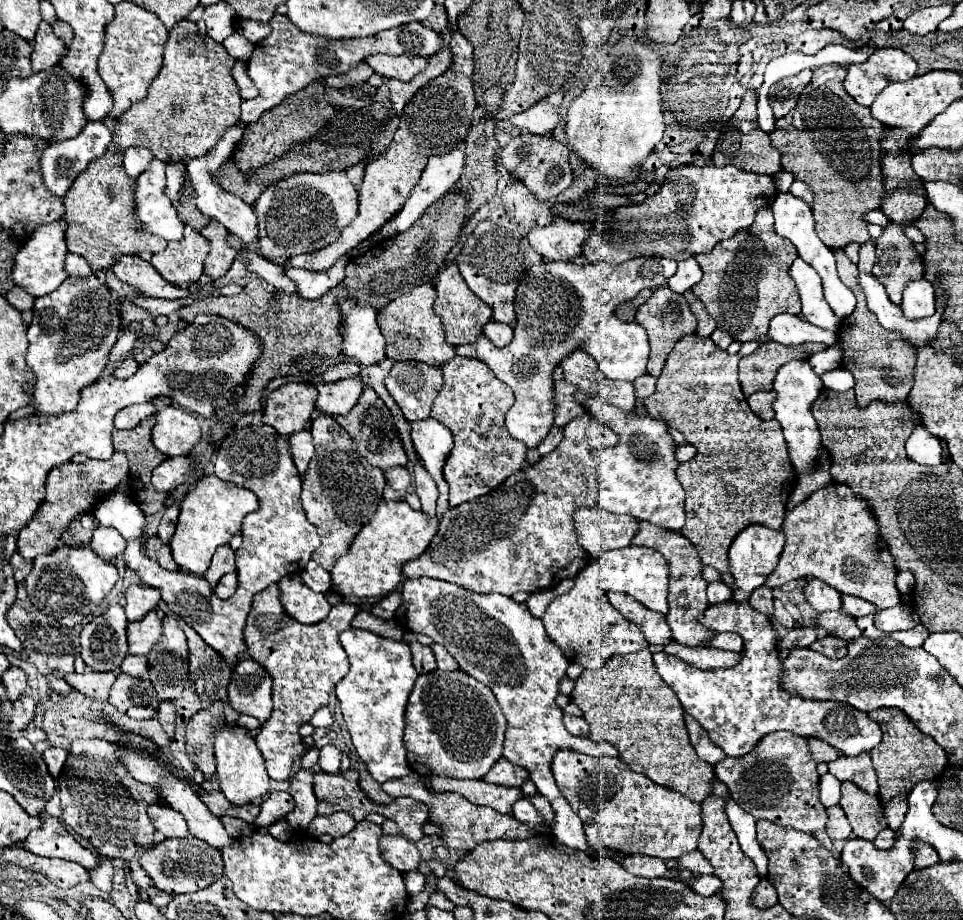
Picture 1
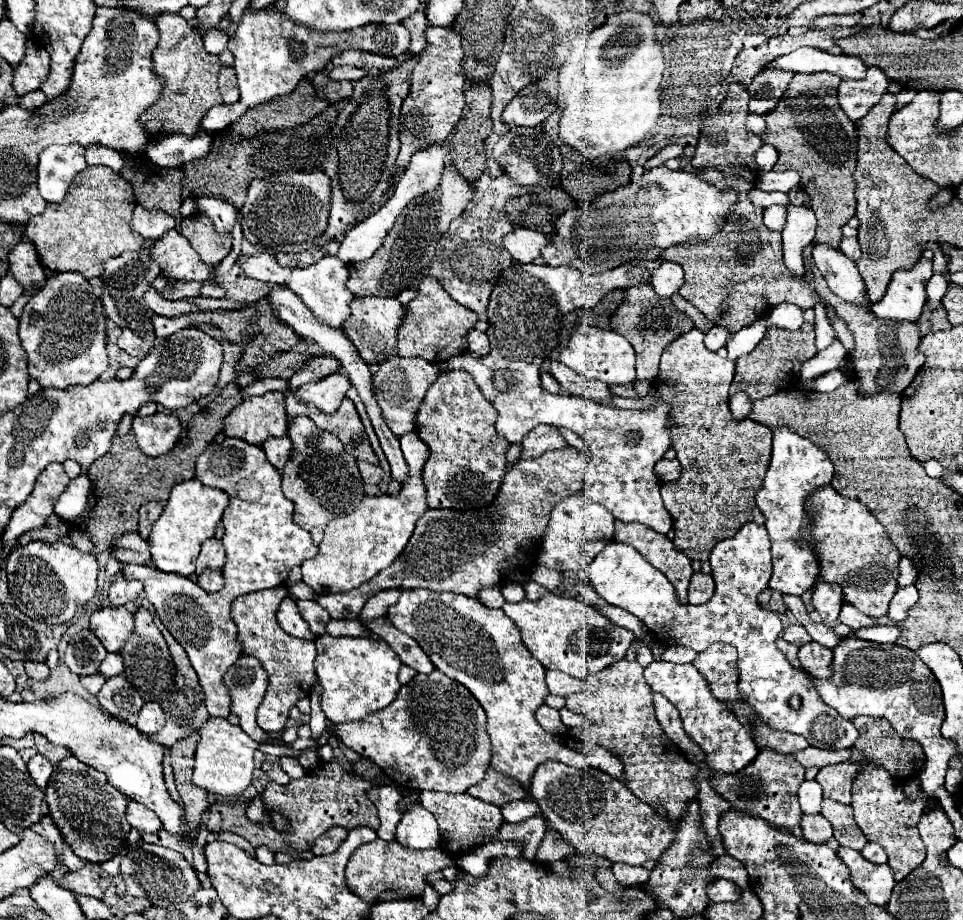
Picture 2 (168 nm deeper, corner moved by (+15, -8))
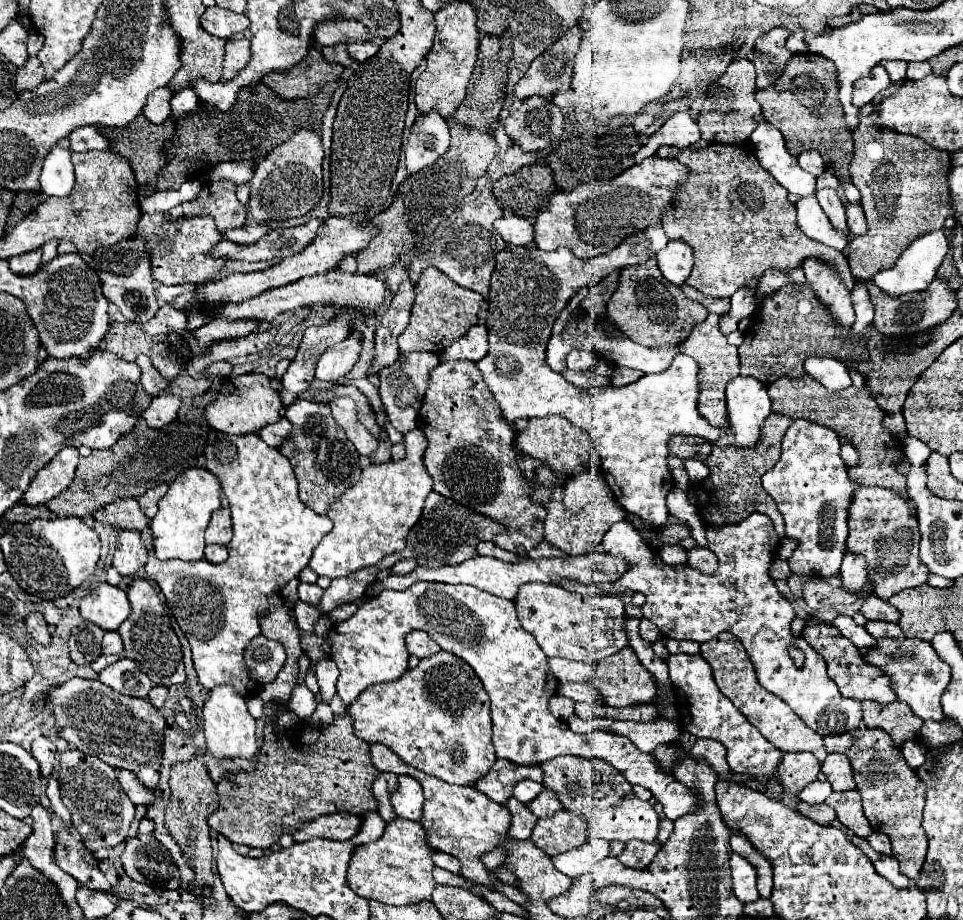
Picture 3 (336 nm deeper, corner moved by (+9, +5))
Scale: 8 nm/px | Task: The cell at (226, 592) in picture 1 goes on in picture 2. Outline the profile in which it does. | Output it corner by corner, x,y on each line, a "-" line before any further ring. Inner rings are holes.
206,568
206,570
196,578
196,582
198,582
200,588
204,588
206,592
218,592
218,590
224,586
222,572
220,572
220,570
212,570
212,568

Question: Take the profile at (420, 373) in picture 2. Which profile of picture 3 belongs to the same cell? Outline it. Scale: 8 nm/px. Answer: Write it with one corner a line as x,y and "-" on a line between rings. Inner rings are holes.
420,351
420,353
400,355
400,359
394,365
384,367
380,371
380,387
378,387
380,399
384,403
386,413
390,415
392,425
400,433
408,433
408,431
418,427
418,411
420,411
424,393
426,393
428,383
430,383
430,371
434,367
438,367
438,365
440,365
438,353
434,353
434,351

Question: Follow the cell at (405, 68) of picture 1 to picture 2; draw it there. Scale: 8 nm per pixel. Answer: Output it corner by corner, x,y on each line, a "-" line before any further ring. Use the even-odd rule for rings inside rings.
354,48
344,50
342,54
334,56
330,62
332,62
334,66
344,66
344,64
348,64
348,66
360,66
360,68
364,68
364,70
372,70
372,68
374,68
374,70
382,70
382,72
392,70
392,68
398,66
398,60
396,60
396,58
372,54
372,52
366,52
366,50
354,50

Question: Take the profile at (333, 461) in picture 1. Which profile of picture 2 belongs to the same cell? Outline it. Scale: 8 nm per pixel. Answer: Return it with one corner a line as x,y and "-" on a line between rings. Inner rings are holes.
296,416
290,426
288,426
288,438
292,440
292,450
290,450
290,458
288,458
288,464
284,466
282,470
282,492
288,500
294,502
294,522
308,530
312,534
312,540
316,544
322,542
322,532
326,528
326,524
344,514
344,512
352,512
362,496
364,496
364,490
362,490
362,480
360,480
360,472
356,468
356,458
350,456
344,448
342,448
342,442
330,434
330,432
324,432
320,430
308,416

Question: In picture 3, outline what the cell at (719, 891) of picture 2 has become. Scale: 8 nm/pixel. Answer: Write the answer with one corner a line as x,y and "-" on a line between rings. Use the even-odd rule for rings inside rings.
738,853
730,855
730,867
732,867
734,895
742,903
750,903
750,901
760,899
758,889
756,889
756,871
754,871
754,867
744,857
740,857

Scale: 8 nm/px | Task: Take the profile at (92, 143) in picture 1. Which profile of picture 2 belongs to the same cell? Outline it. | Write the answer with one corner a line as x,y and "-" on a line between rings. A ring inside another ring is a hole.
48,146
40,154
38,190
46,202
62,202
72,178
84,170
84,146

